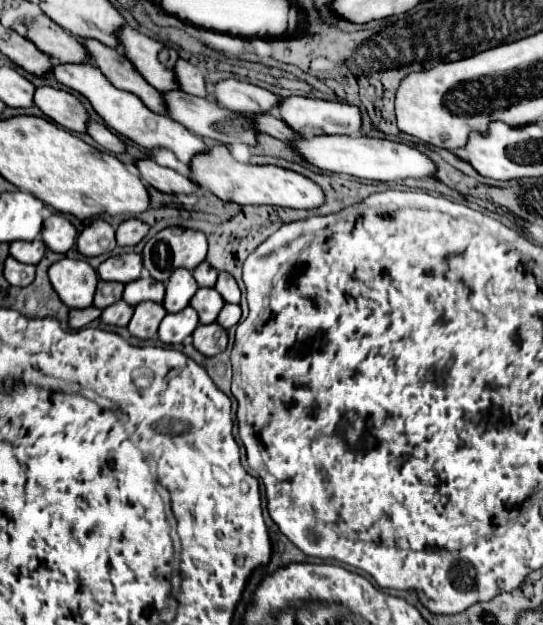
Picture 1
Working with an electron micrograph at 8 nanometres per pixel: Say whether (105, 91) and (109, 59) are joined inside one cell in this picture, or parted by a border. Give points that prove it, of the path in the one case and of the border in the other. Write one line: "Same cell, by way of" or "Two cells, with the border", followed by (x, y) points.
Two cells, with the border (90, 61), (92, 65), (95, 65), (103, 73), (103, 76), (107, 77), (107, 80), (111, 81), (111, 84), (115, 85), (115, 88), (133, 94)

